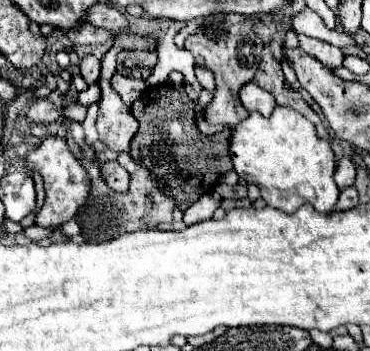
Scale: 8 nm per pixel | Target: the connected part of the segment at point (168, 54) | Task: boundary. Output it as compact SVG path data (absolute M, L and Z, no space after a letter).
M173 21L167 34L159 40L159 44L157 44L159 62L157 62L157 66L153 68L151 76L145 80L145 83L147 87L160 86L166 82L169 72L179 70L179 72L185 76L185 91L189 92L189 96L197 102L202 87L195 76L193 56L191 56L187 50L177 48L174 42L174 36L184 25L185 22Z

